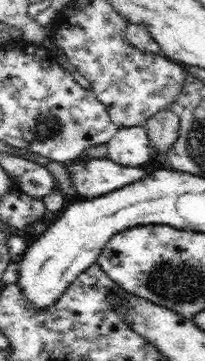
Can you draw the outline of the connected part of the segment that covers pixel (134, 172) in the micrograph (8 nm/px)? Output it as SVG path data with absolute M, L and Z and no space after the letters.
M108 157L72 162L68 171L77 196L83 200L104 196L146 176L142 168L122 166Z

